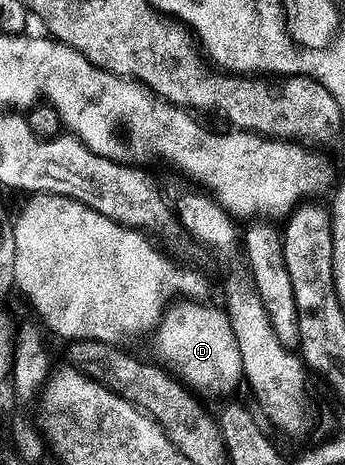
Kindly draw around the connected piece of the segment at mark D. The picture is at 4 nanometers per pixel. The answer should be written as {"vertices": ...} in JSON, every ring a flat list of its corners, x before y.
{"vertices":[[201,302,178,303,162,317,155,330,156,336,160,359,169,361,168,367,190,389,210,388,217,392,221,384,233,384,242,379,242,350,236,346,228,314,220,307,207,308]]}

